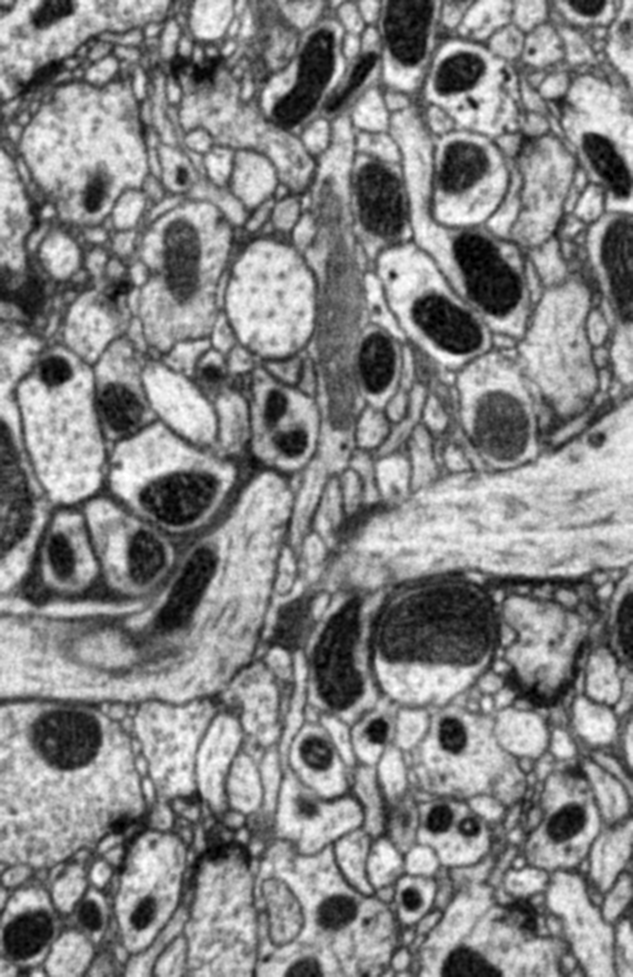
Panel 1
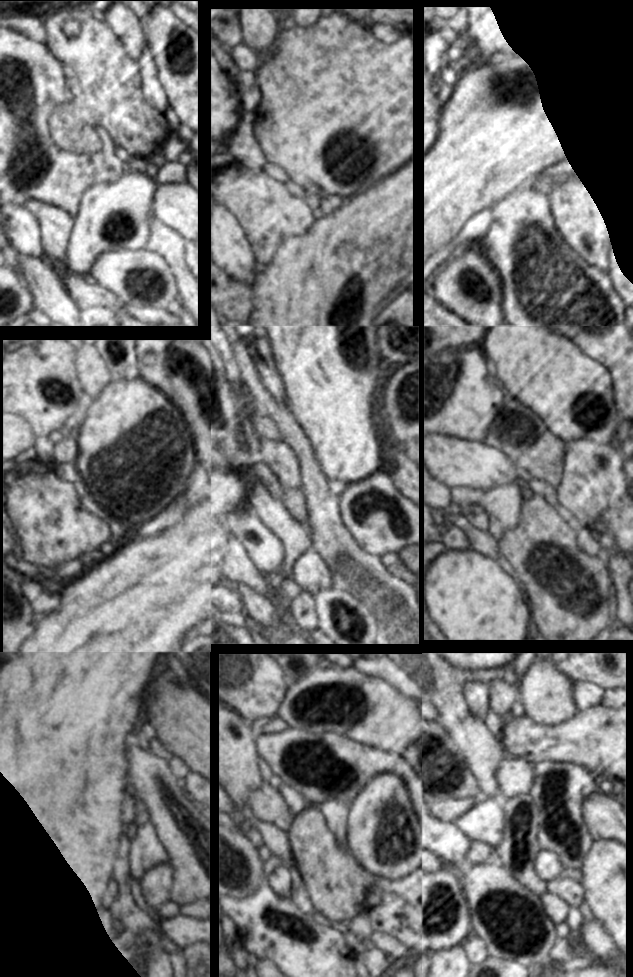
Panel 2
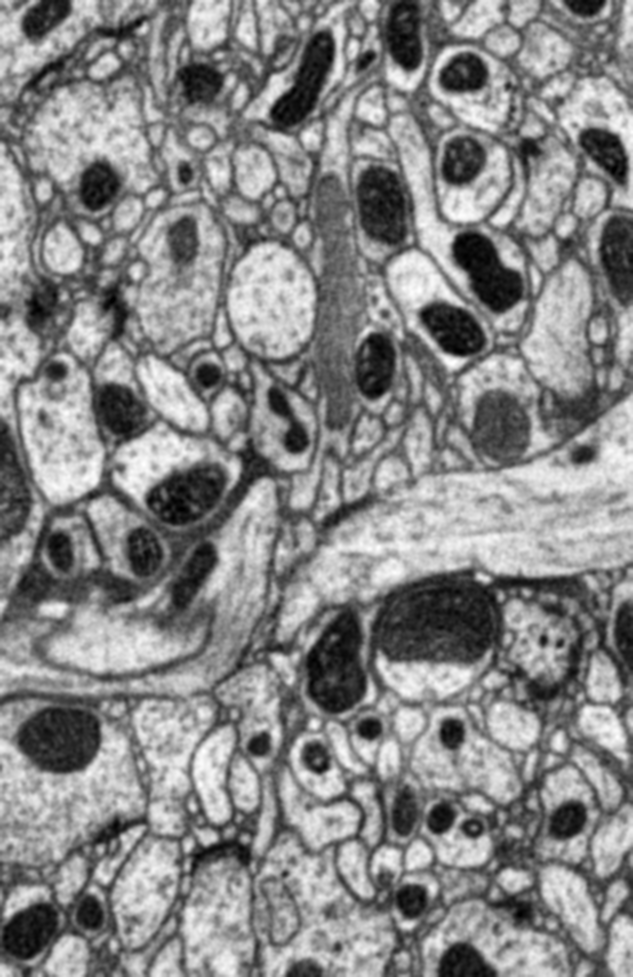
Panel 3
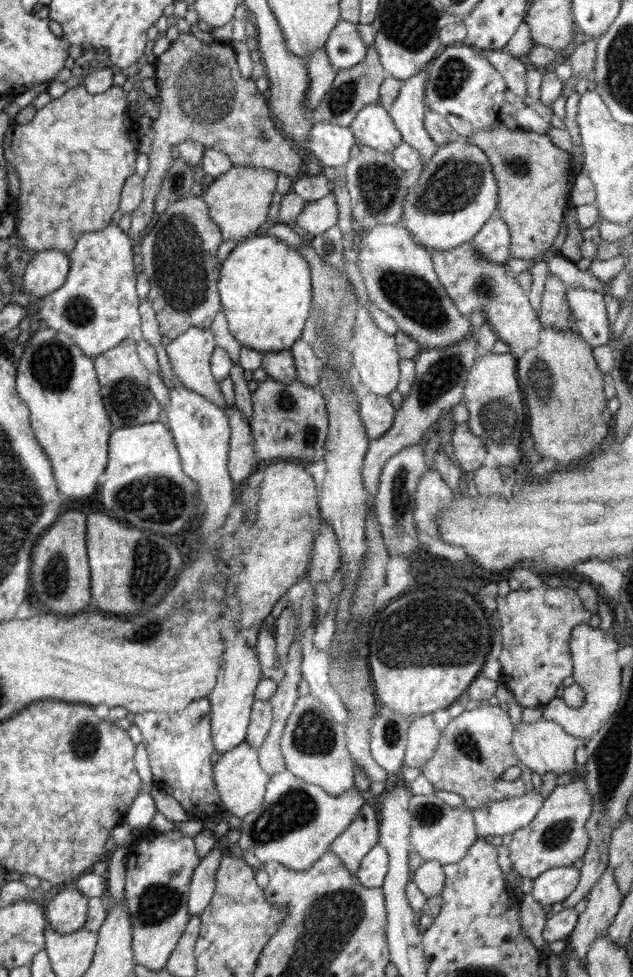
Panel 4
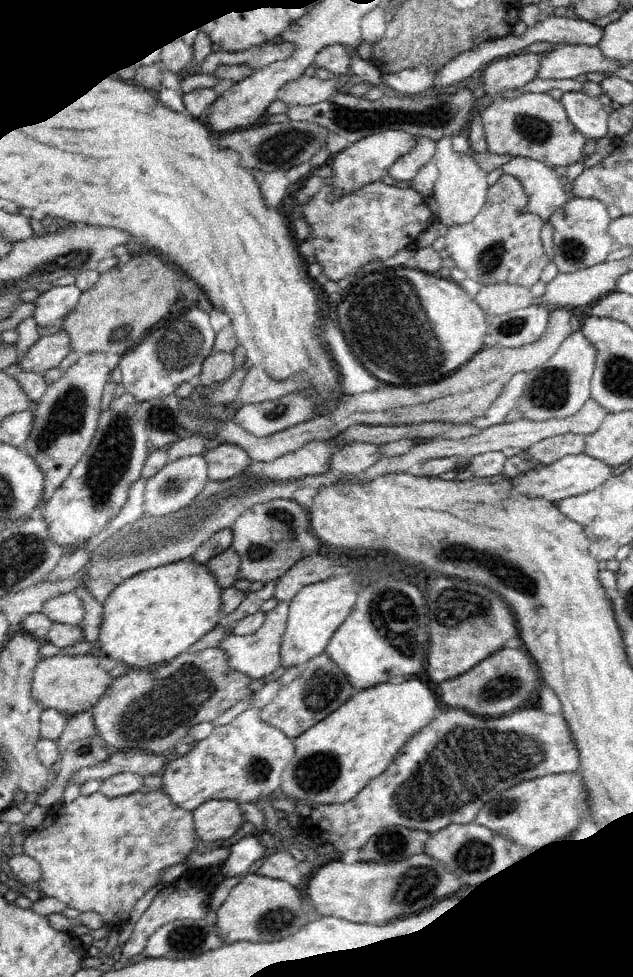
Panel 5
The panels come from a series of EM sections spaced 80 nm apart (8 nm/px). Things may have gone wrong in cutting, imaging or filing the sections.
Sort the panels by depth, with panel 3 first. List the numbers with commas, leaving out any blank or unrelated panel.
3, 1, 2, 5, 4

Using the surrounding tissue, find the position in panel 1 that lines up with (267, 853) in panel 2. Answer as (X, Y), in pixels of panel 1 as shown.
(584, 240)

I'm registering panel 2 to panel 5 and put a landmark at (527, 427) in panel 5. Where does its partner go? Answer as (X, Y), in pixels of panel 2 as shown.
(190, 299)

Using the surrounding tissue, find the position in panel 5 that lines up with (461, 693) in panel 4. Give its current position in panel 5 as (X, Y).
(443, 278)

